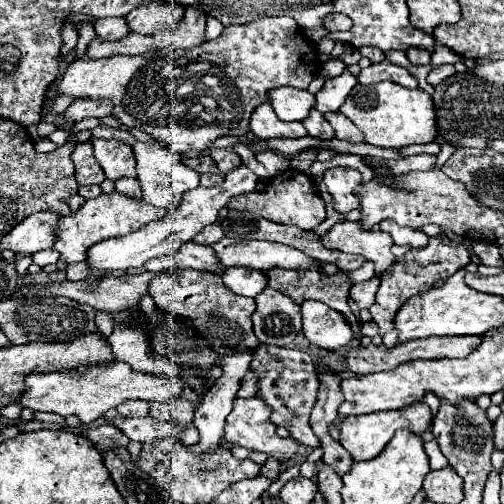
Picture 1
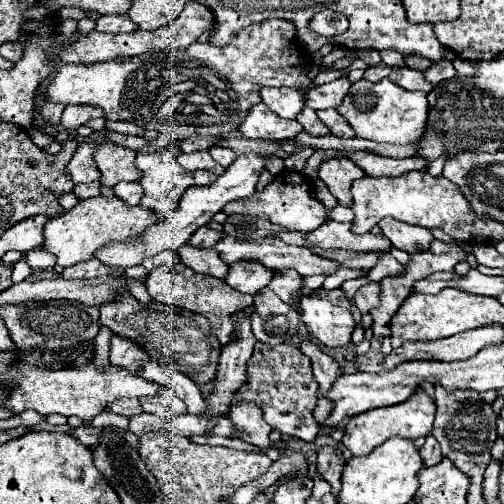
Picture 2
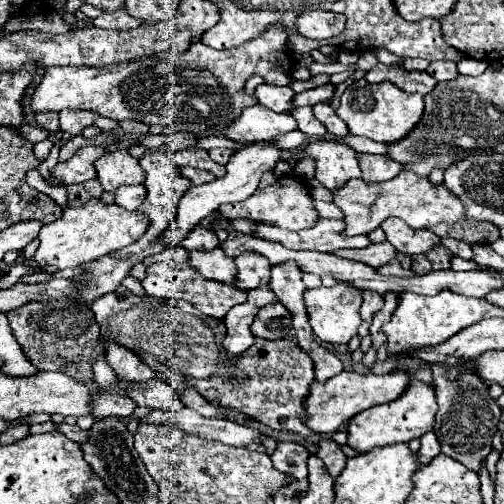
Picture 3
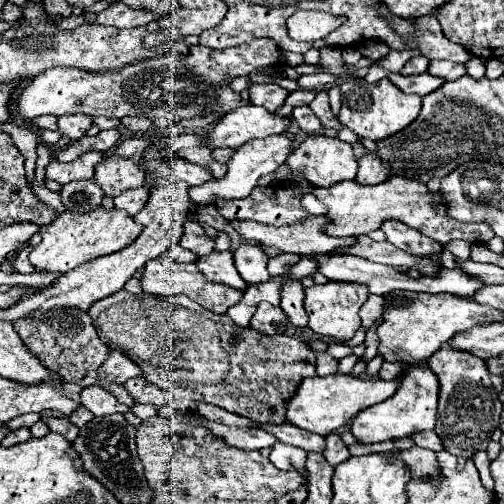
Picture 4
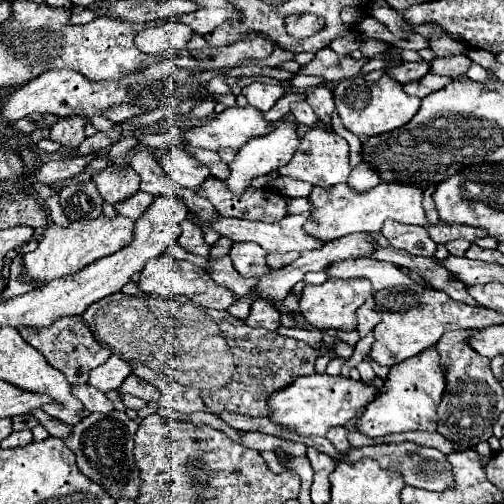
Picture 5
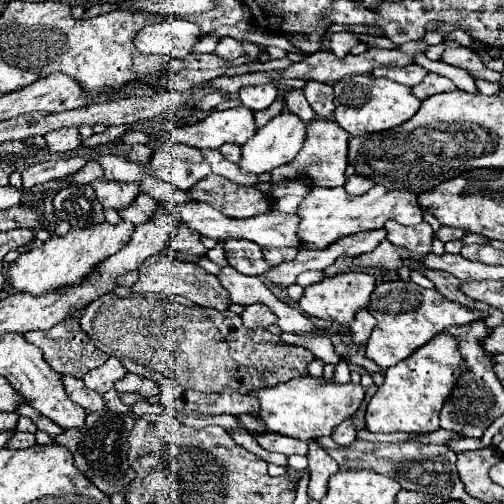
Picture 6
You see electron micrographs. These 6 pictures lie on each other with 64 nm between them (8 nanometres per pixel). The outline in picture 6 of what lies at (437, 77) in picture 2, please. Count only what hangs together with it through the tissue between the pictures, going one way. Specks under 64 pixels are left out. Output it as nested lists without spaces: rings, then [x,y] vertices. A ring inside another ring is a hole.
[[[466,46],[448,48],[448,50],[440,56],[440,60],[446,62],[446,64],[464,68],[464,70],[468,70],[468,72],[480,72],[480,70],[486,68],[482,56],[480,56],[478,52],[474,52],[472,48],[466,48]]]

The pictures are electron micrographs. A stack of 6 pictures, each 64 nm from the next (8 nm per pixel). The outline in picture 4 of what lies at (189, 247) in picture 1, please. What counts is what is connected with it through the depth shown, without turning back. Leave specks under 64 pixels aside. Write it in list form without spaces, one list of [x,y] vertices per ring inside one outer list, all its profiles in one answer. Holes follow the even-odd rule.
[[[210,252],[208,256],[202,256],[198,258],[196,266],[200,268],[200,272],[212,280],[212,282],[218,282],[218,284],[226,284],[226,286],[232,286],[240,292],[244,292],[248,288],[248,284],[244,284],[244,280],[240,278],[240,274],[236,272],[234,268],[234,262],[232,262],[232,252]]]

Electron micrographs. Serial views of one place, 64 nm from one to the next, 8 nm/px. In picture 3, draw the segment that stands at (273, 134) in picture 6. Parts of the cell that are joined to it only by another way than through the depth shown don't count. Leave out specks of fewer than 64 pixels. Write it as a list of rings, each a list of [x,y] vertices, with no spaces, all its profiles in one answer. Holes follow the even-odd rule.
[[[254,142],[254,144],[244,146],[242,150],[236,150],[232,154],[230,162],[226,164],[226,174],[222,178],[216,178],[216,180],[212,180],[208,184],[202,184],[202,186],[190,186],[188,188],[188,192],[184,194],[184,198],[180,202],[178,214],[172,220],[172,226],[164,232],[166,244],[168,246],[180,244],[186,238],[186,234],[196,224],[200,224],[200,220],[204,220],[206,216],[216,212],[220,208],[220,204],[224,204],[224,202],[242,202],[242,200],[250,198],[254,194],[254,190],[258,188],[260,176],[264,172],[272,172],[276,162],[282,160],[282,158],[284,158],[284,150],[280,146],[276,146],[276,142]]]

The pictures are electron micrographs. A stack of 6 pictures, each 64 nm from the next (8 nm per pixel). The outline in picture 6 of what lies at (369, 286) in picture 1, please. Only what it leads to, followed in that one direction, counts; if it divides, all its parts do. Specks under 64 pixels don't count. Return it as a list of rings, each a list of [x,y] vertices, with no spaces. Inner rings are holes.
[[[368,308],[358,310],[358,312],[356,312],[356,320],[348,326],[348,328],[350,328],[350,338],[352,338],[352,342],[356,342],[356,344],[366,344],[374,326],[376,326],[376,320],[374,320],[374,316],[370,316]]]

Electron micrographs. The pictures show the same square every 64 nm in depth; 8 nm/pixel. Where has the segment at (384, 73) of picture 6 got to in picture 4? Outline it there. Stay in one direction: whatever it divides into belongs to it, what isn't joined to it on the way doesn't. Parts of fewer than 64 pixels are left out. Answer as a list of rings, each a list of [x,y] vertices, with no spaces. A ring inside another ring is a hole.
[[[414,56],[414,58],[410,58],[406,64],[404,64],[404,68],[402,68],[402,74],[404,76],[412,76],[412,74],[420,74],[420,72],[426,72],[428,70],[428,60],[424,58],[424,56]]]

